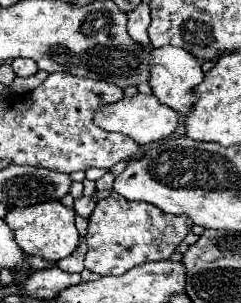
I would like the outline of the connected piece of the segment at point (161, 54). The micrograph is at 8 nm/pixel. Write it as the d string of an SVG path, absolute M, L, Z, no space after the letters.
M166 46L166 48L154 48L154 56L152 56L152 66L150 66L150 86L154 90L154 96L170 106L172 110L176 110L178 114L186 116L194 102L196 102L196 86L202 82L204 72L200 70L200 62L194 60L194 56L190 56L184 48L174 48L174 46Z

